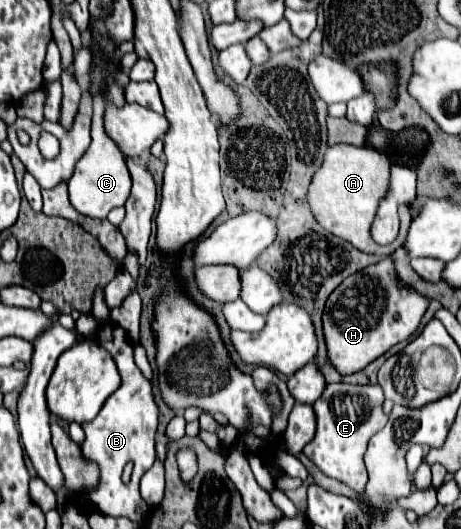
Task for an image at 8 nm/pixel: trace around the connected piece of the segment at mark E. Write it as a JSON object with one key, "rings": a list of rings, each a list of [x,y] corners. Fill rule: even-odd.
{"rings":[[[327,385],[323,397],[313,403],[317,415],[317,433],[313,441],[305,445],[305,457],[311,459],[323,475],[349,485],[353,491],[363,489],[367,483],[367,471],[363,465],[367,443],[387,423],[387,415],[381,411],[381,405],[383,391],[379,389],[379,385]]]}

